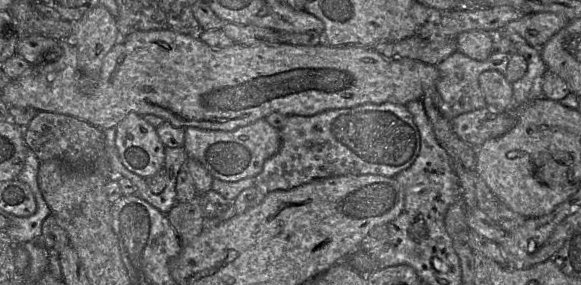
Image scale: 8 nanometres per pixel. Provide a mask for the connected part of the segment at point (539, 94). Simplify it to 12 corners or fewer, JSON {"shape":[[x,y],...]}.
{"shape":[[518,34],[507,36],[527,62],[512,83],[515,108],[544,98],[547,67],[540,48]]}

